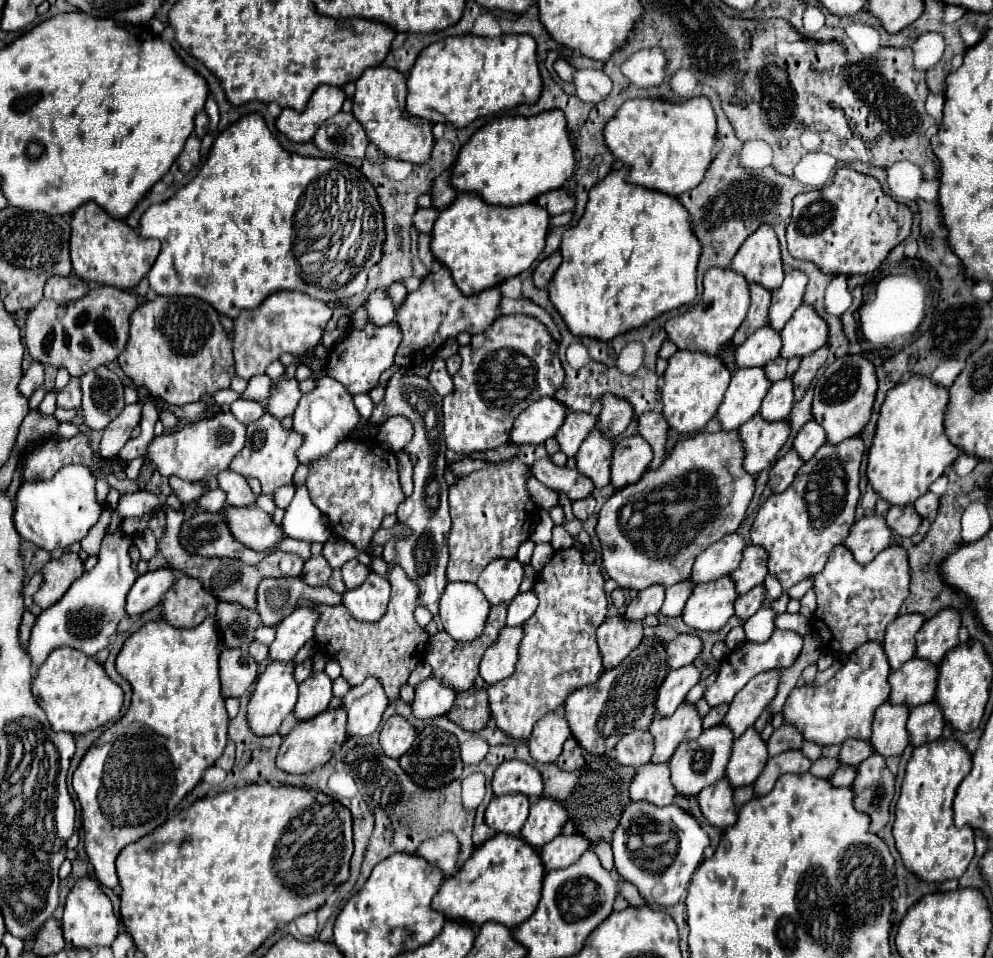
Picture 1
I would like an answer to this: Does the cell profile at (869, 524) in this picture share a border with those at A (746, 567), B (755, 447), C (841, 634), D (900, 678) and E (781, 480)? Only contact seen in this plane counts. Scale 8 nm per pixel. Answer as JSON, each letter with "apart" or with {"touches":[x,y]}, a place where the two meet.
{"A":"apart","B":"apart","C":{"touches":[860,562]},"D":"apart","E":"apart"}

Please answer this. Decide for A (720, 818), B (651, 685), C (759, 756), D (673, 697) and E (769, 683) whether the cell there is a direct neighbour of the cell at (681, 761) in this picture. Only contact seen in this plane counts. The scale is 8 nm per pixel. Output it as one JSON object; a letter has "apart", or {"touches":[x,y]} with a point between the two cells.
{"A":{"touches":[709,784]},"B":"apart","C":{"touches":[729,758]},"D":"apart","E":{"touches":[728,728]}}

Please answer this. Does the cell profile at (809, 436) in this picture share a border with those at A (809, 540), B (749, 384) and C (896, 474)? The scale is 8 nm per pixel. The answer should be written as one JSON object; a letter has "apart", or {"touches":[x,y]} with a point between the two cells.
{"A":{"touches":[815,453]},"B":"apart","C":"apart"}

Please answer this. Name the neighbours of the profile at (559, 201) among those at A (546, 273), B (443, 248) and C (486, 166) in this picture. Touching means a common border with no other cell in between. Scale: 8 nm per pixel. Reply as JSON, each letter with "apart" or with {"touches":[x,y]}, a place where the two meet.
{"A":"apart","B":{"touches":[543,208]},"C":{"touches":[547,191]}}

